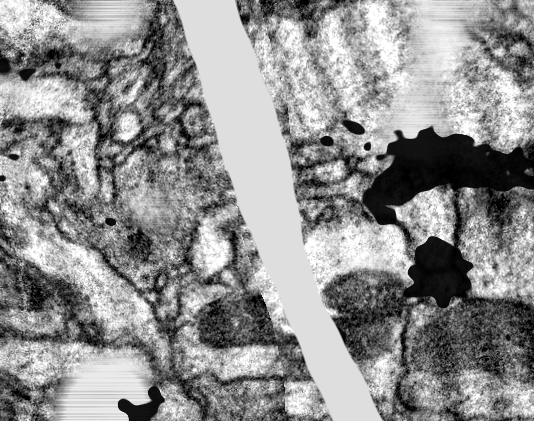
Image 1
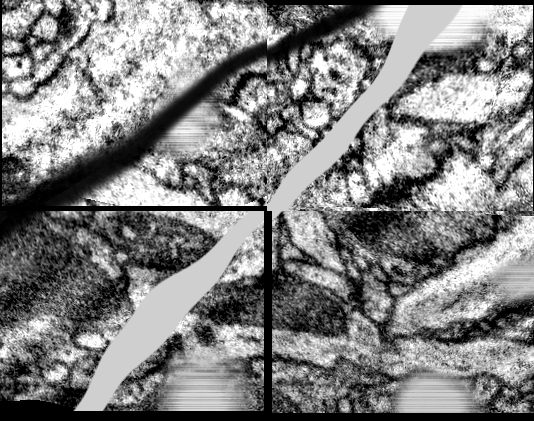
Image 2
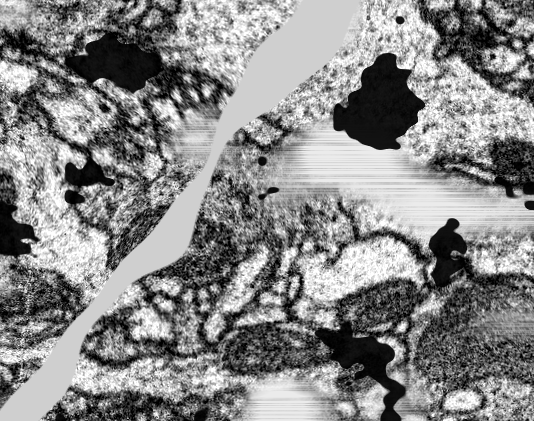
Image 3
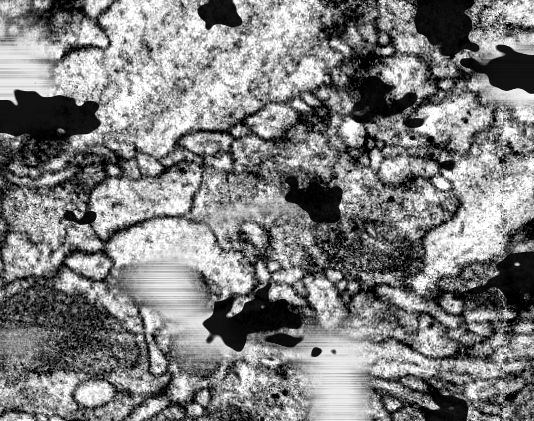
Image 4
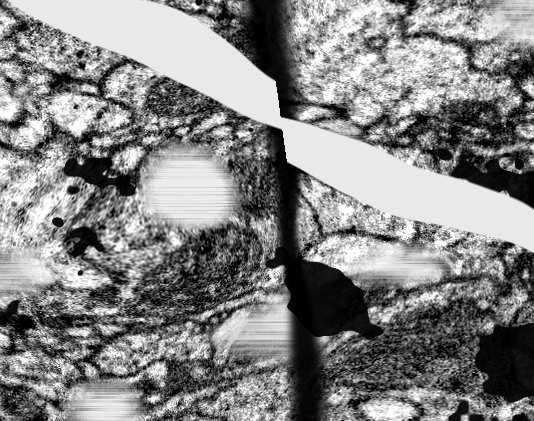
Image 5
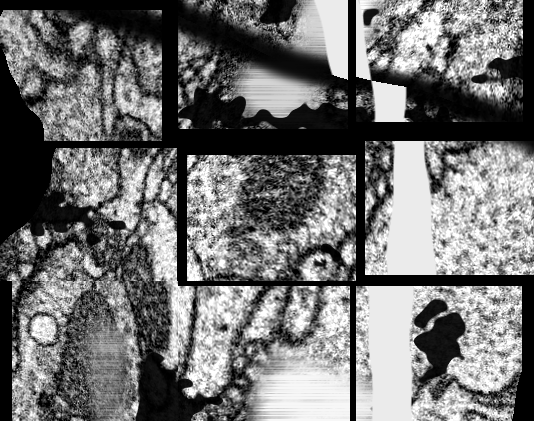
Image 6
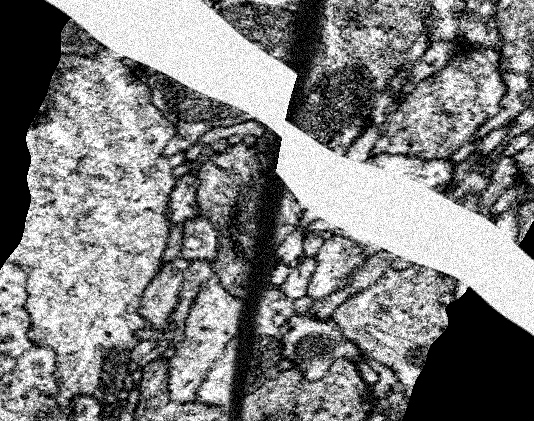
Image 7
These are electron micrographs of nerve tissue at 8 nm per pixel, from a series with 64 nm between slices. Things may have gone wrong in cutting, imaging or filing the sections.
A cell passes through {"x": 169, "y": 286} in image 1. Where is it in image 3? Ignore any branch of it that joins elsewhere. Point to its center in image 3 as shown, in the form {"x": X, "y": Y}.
{"x": 187, "y": 321}

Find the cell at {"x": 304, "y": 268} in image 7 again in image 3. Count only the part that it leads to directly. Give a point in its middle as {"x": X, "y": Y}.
{"x": 264, "y": 316}

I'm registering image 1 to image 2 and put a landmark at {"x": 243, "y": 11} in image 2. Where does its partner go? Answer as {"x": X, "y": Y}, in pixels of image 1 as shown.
{"x": 286, "y": 20}

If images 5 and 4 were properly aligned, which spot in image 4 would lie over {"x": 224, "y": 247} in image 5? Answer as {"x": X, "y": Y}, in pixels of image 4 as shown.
{"x": 353, "y": 226}

